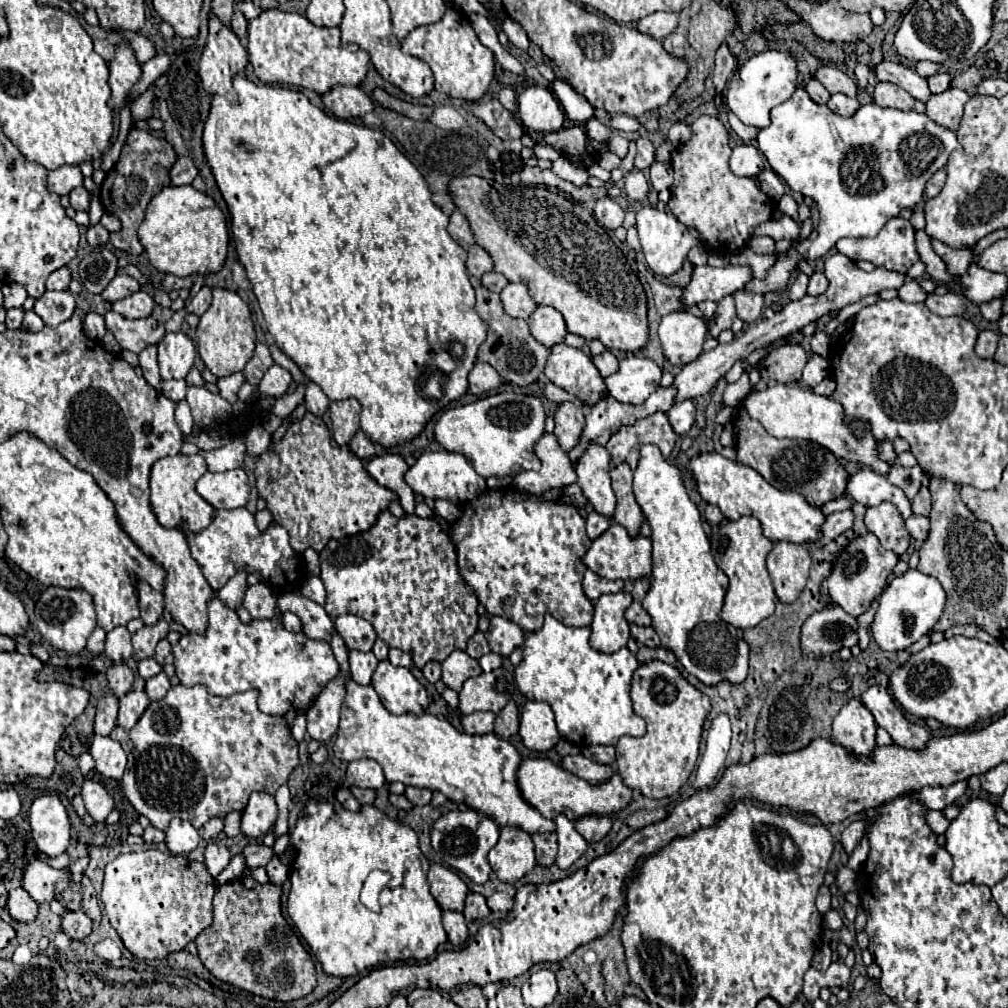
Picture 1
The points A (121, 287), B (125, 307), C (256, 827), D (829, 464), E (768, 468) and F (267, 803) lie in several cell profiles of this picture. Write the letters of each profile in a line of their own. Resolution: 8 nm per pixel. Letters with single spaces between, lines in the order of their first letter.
A
B
C F
D E

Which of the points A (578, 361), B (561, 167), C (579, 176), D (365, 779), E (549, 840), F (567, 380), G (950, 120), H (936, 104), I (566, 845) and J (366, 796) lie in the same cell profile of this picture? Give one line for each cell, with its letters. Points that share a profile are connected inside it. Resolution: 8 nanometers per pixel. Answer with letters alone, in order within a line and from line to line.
A F
B C
D
E
G H
I
J

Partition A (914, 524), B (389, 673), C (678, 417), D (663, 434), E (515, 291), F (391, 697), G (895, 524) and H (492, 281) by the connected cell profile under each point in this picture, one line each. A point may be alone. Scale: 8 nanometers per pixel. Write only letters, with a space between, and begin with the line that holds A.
A
B F
C
D
E
G
H

